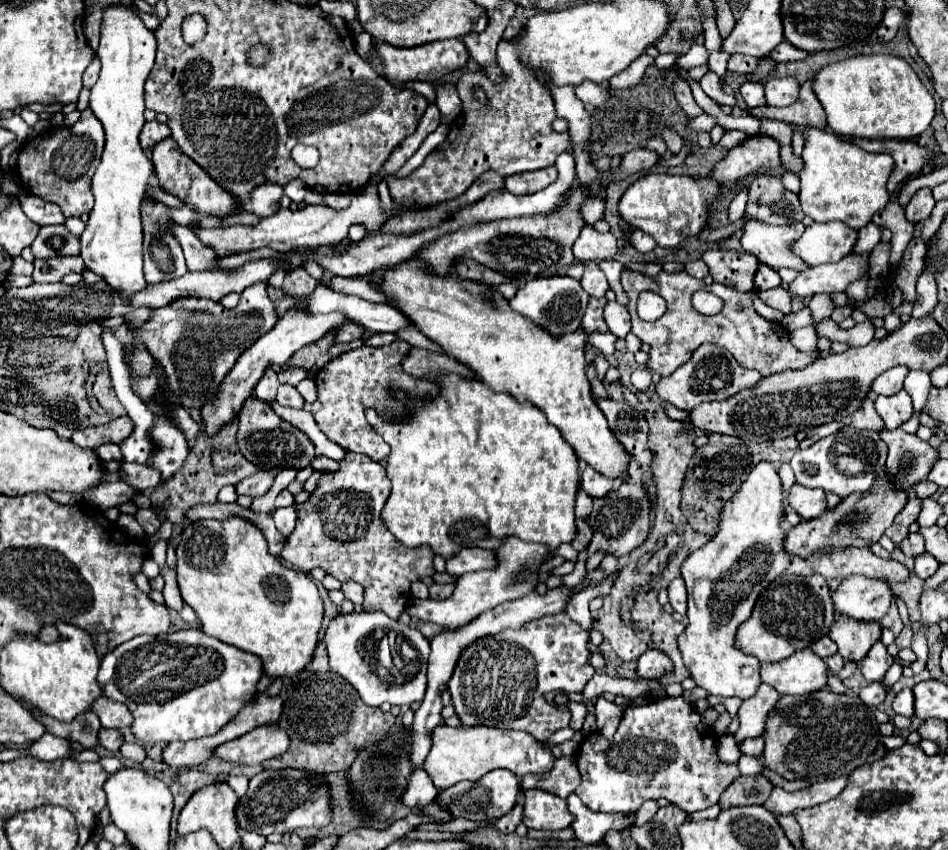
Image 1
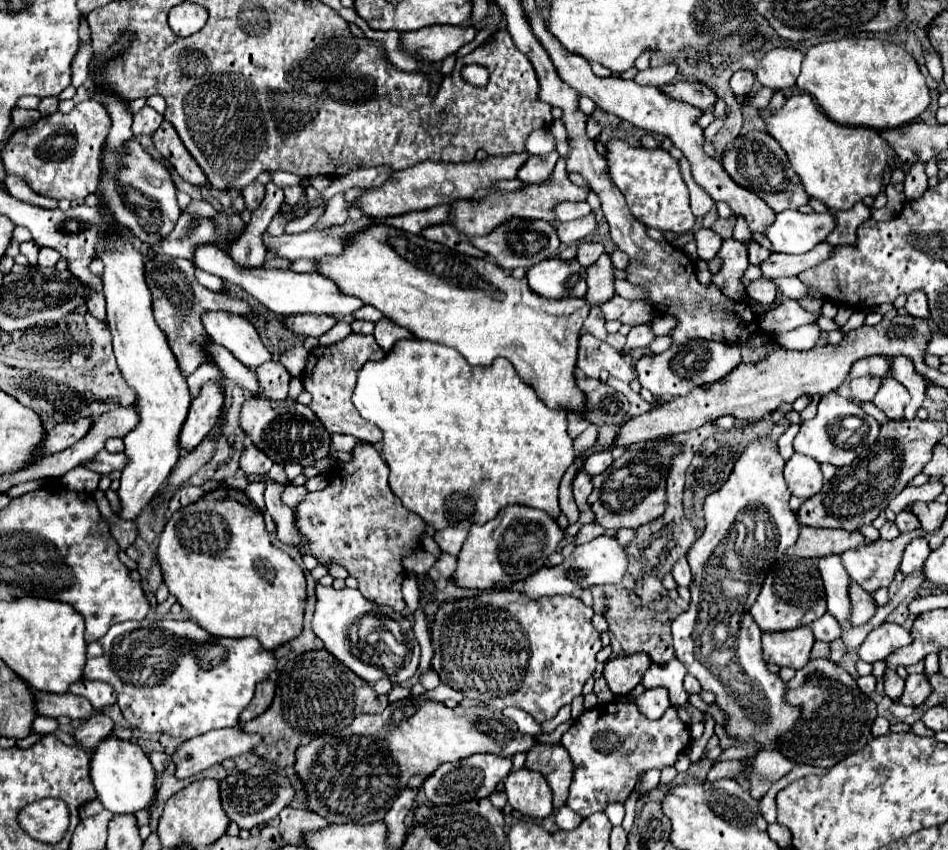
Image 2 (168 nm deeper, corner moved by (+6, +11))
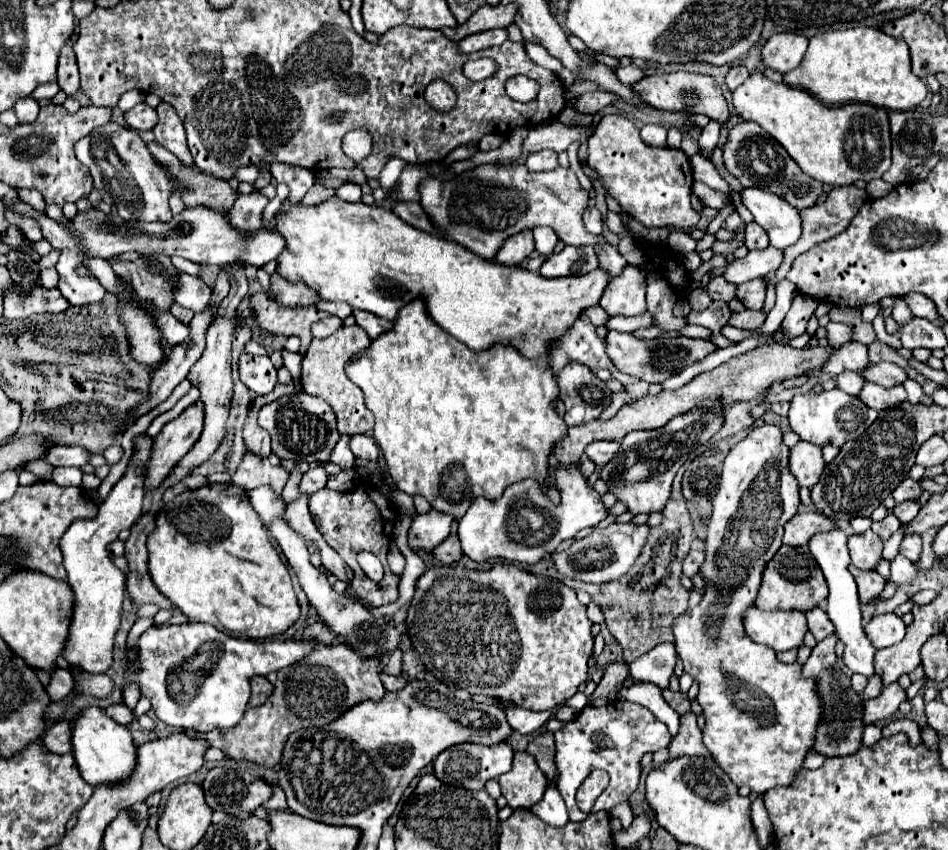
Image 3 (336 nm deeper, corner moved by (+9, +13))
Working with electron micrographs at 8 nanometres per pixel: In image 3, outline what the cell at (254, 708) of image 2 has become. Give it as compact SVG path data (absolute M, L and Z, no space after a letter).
M254 676L254 680L250 680L250 686L252 686L250 706L260 706L262 702L266 702L270 692L272 692L272 688L274 688L264 676Z

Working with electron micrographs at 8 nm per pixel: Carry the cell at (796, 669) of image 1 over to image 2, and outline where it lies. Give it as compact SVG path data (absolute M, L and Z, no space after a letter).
M801 626L795 630L779 632L779 634L763 634L763 658L769 664L787 666L793 670L801 670L811 656L813 648L813 632L809 626Z

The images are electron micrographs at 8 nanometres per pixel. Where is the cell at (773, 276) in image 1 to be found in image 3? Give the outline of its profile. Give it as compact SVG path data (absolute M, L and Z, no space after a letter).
M748 222L746 230L744 230L744 244L748 246L748 250L756 250L756 248L766 248L768 240L766 240L766 230L756 224L756 222Z

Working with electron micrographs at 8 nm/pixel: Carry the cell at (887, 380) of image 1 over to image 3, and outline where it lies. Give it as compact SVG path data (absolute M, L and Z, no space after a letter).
M848 342L840 348L834 348L834 352L830 352L826 364L822 366L822 372L830 374L830 376L838 376L842 372L848 370L864 370L868 366L868 350L864 344L858 342Z

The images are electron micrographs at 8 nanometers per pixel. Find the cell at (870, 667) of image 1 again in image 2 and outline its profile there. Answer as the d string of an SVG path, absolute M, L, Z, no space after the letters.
M885 622L873 632L869 632L869 636L859 648L859 658L873 664L877 660L885 660L889 654L893 654L893 650L909 646L911 642L913 638L907 628Z

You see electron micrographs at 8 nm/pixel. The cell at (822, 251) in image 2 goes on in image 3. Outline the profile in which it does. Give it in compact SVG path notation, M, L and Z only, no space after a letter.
M764 248L758 252L748 252L744 258L734 258L726 270L724 278L732 284L744 284L754 278L764 278L768 272L774 272L782 262L782 250L778 248Z

